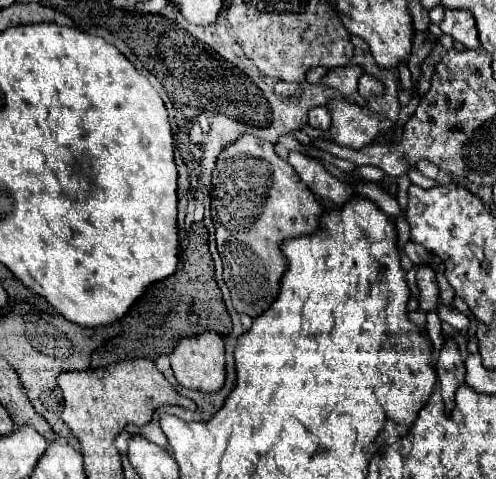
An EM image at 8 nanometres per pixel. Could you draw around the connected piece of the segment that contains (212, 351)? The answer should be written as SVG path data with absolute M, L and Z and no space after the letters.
M206 331L196 337L184 337L178 341L176 349L170 353L170 363L178 383L186 389L196 389L202 393L214 393L222 389L226 381L226 357L224 341L216 331Z

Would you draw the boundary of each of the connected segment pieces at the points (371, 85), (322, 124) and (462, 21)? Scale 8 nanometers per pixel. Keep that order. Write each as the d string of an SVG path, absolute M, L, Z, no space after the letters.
M362 75L360 77L360 81L358 81L358 93L360 93L360 97L368 99L370 95L380 95L382 91L384 91L384 85L378 79L374 79L370 75Z
M319 106L309 111L308 123L310 127L314 127L314 129L324 129L324 131L328 131L331 125L331 117L327 108Z
M446 9L440 29L454 41L462 43L466 49L480 47L480 39L476 33L476 19L472 17L472 13L468 13L468 9Z

